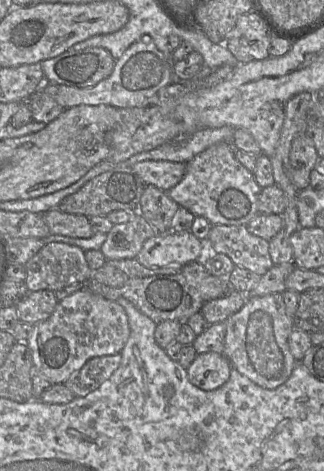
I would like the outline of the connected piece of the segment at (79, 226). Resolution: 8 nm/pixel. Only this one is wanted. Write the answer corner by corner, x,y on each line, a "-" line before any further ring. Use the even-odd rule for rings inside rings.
55,208
44,213
43,218
50,234
72,238
90,238
95,233
89,218
85,215
69,214

